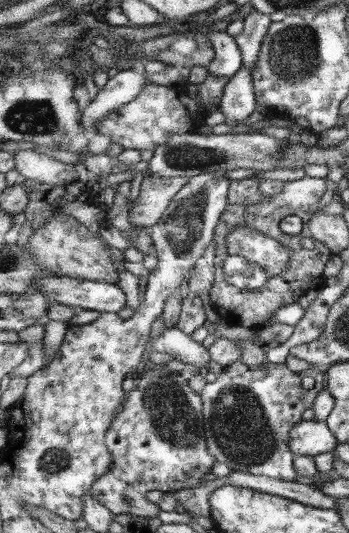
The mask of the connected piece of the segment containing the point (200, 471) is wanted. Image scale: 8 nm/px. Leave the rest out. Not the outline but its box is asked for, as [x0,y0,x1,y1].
[88,364,215,517]

